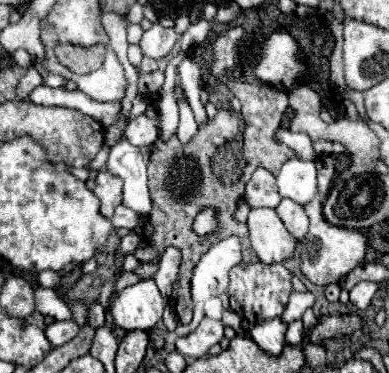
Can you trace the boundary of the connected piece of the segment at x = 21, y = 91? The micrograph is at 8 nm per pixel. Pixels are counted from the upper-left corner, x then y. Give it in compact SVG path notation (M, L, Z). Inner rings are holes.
M32 66L32 68L28 68L26 70L26 74L22 76L22 80L20 80L20 84L18 84L18 88L16 88L16 94L18 94L18 98L26 98L36 86L40 86L42 84L42 78L40 78L40 74L38 74L38 70Z

